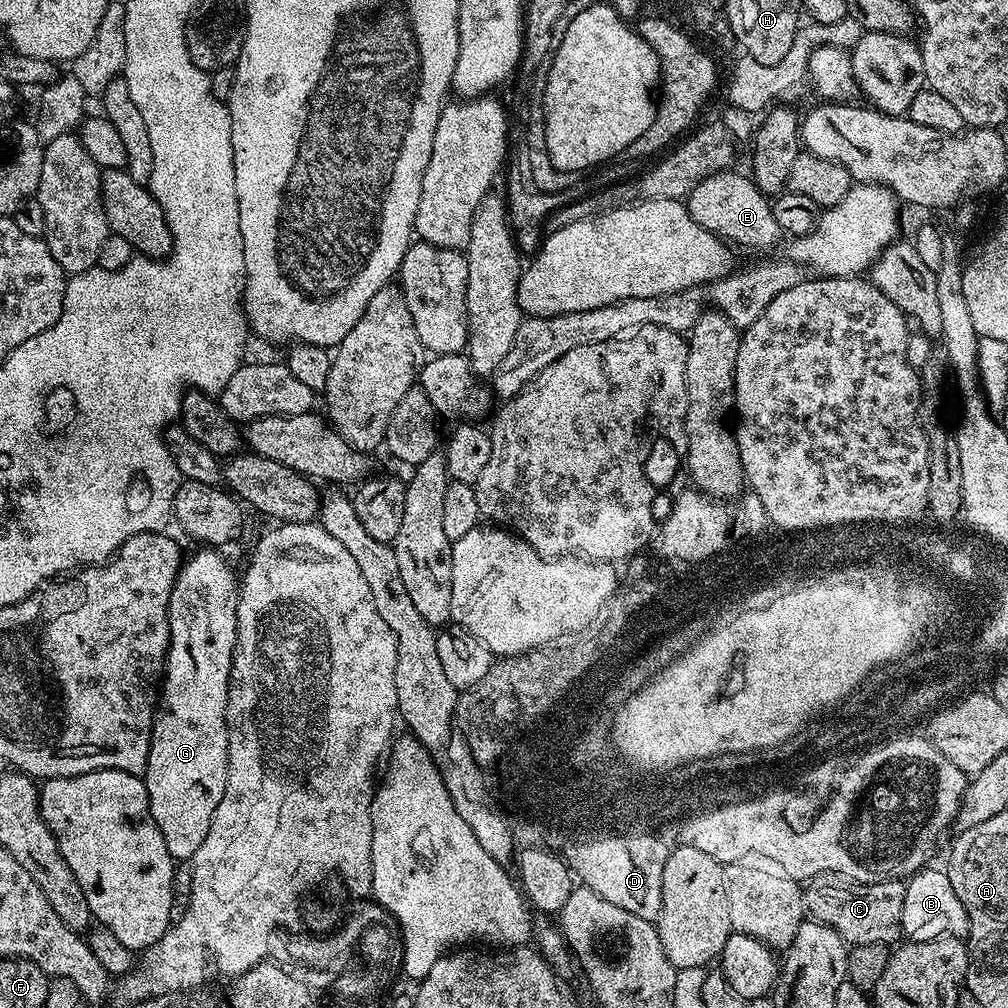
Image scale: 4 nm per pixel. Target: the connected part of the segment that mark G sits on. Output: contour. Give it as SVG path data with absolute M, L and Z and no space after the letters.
M212 546L197 547L197 552L192 557L185 559L180 566L180 572L176 575L174 586L170 590L170 602L168 603L168 621L170 622L170 638L168 639L168 659L162 669L162 681L164 689L160 692L160 708L155 709L152 717L152 741L150 742L150 754L146 762L146 770L142 777L146 786L146 794L150 802L150 814L162 830L162 838L166 842L166 850L174 858L180 855L191 854L202 846L202 838L206 838L206 830L210 830L210 818L214 818L214 810L218 810L218 802L222 802L222 794L226 790L226 778L228 777L228 679L230 678L230 666L232 665L232 651L236 645L236 607L238 606L238 576L232 573L232 568L219 556L217 549Z

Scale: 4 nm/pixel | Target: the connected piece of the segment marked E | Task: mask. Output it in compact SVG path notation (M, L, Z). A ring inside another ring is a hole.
M735 170L711 173L694 186L686 199L690 218L706 230L737 249L749 248L752 252L764 252L782 240L782 233L774 218L772 200L763 196L751 175Z

